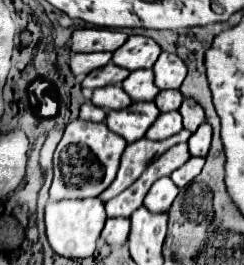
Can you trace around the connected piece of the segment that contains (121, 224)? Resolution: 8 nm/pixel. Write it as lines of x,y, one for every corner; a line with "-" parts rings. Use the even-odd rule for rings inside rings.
125,217
107,219
107,223
103,227
103,233
101,233
101,237
109,245
125,245
127,235
129,235
129,219
125,219

